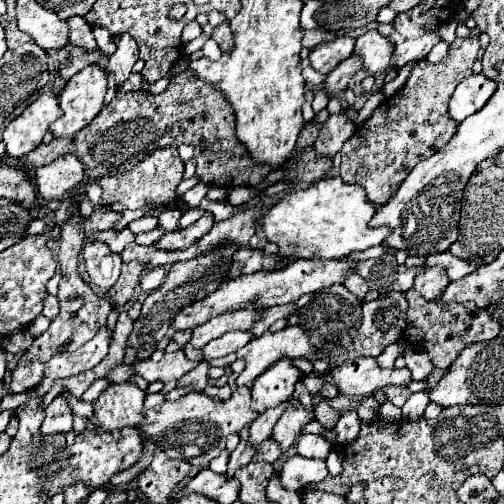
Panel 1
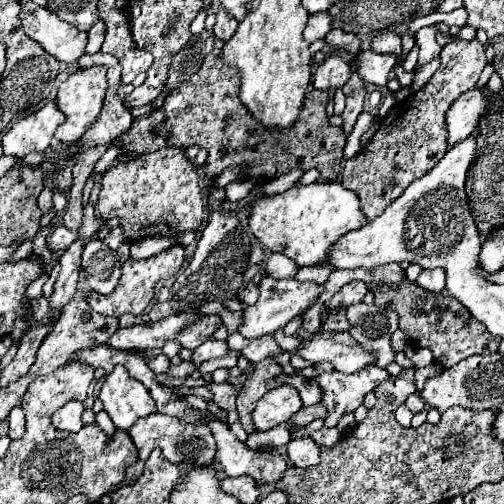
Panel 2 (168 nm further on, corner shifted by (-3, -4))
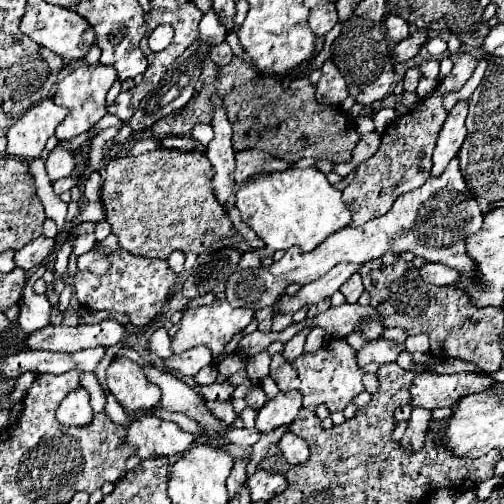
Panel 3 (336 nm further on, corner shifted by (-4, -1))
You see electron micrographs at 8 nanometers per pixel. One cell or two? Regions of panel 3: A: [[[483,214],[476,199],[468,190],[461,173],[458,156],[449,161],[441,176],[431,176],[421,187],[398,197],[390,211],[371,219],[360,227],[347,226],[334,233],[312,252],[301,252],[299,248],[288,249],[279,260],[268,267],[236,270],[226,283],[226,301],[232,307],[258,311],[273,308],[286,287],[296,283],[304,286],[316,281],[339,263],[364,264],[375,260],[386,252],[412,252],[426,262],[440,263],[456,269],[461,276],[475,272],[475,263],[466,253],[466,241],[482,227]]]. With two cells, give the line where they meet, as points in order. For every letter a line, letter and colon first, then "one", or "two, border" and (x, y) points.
A: one

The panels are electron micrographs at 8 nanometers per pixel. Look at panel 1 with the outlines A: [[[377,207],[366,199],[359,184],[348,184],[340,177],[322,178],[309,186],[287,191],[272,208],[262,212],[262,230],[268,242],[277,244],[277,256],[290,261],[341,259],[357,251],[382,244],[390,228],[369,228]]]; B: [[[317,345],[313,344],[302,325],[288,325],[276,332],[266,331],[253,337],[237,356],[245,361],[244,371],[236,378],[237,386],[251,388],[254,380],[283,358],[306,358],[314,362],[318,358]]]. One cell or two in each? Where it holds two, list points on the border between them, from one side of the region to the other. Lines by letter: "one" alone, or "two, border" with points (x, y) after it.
A: one
B: one

